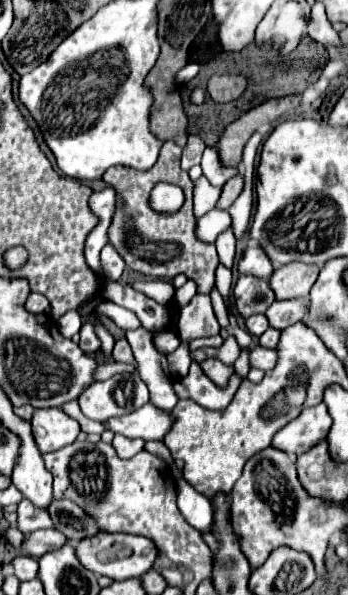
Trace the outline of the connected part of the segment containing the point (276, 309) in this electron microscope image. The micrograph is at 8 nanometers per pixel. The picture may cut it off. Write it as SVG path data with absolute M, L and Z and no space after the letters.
M295 298L295 300L283 300L273 302L273 306L265 312L269 318L269 324L277 330L285 330L287 326L301 322L307 316L307 300Z

